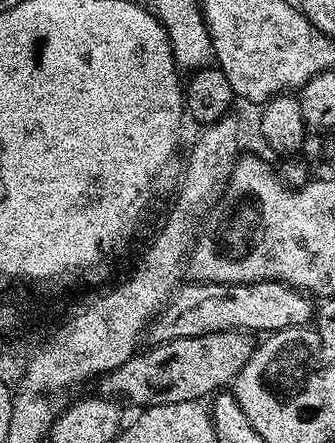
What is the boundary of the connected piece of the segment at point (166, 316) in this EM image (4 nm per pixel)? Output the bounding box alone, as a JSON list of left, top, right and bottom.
[148,280,316,341]

